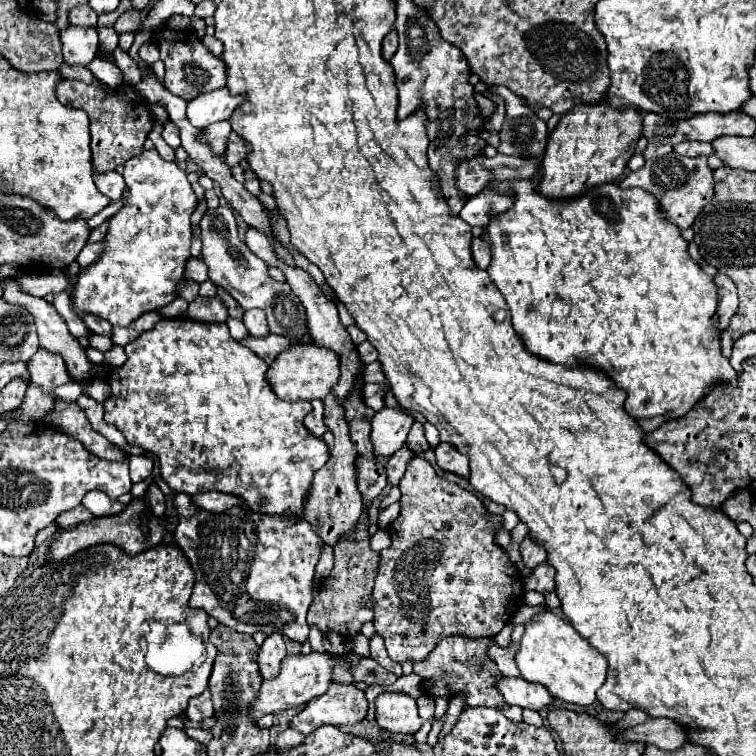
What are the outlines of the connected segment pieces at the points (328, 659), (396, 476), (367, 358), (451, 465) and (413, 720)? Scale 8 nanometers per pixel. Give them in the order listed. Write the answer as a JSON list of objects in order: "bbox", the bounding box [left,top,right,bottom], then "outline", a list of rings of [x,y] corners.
[{"bbox":[249,652,337,722],"outline":[[[311,652],[307,656],[303,656],[303,654],[285,656],[281,662],[279,676],[273,680],[265,680],[261,684],[259,696],[251,702],[251,708],[249,708],[251,720],[257,722],[265,714],[277,714],[277,712],[289,710],[289,708],[297,708],[301,704],[307,704],[311,698],[327,692],[327,688],[331,684],[331,670],[335,664],[337,664],[335,656],[319,654],[319,652]]]},{"bbox":[385,446,413,486],"outline":[[[407,446],[401,448],[399,452],[395,452],[395,454],[389,458],[389,462],[387,462],[387,466],[385,466],[387,484],[389,484],[389,486],[397,486],[397,484],[399,484],[403,472],[405,472],[407,460],[411,460],[411,458],[413,458],[413,452],[411,452]]]},{"bbox":[357,341,378,364],"outline":[[[364,341],[357,346],[357,351],[359,353],[360,359],[365,364],[370,364],[377,360],[378,352],[373,348],[369,341]]]},{"bbox":[435,444,469,478],"outline":[[[439,444],[435,448],[435,456],[437,456],[437,466],[445,472],[457,474],[461,478],[469,478],[469,460],[467,456],[459,454],[455,448],[451,448],[451,444]]]},{"bbox":[375,694,423,734],"outline":[[[381,694],[375,700],[377,724],[393,734],[415,734],[423,720],[417,712],[417,704],[407,694]]]}]

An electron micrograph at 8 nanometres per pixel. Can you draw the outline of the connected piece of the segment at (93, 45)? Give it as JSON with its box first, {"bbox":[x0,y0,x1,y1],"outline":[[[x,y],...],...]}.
{"bbox":[61,26,99,66],"outline":[[[67,26],[61,30],[61,44],[63,44],[63,58],[67,64],[87,66],[99,48],[97,28],[83,28],[83,26]]]}

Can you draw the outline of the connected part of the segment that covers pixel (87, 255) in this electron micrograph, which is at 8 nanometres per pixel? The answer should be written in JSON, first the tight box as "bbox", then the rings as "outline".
{"bbox":[77,242,103,268],"outline":[[[95,242],[95,244],[87,244],[81,254],[77,256],[81,268],[87,268],[87,264],[93,264],[99,258],[99,252],[103,250],[103,242]]]}

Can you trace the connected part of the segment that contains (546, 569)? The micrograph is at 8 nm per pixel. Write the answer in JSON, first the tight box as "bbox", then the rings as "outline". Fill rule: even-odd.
{"bbox":[523,562,555,594],"outline":[[[545,562],[543,566],[533,570],[533,576],[525,578],[523,586],[525,586],[525,590],[535,590],[535,592],[541,592],[541,594],[547,594],[547,592],[555,590],[555,572],[553,572],[553,568]]]}

